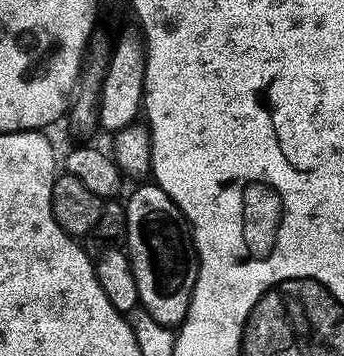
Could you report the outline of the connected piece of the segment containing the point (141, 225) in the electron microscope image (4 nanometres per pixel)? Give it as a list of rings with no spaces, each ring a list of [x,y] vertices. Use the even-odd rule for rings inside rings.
[[[153,182],[139,184],[142,185],[124,200],[124,251],[130,257],[132,274],[136,278],[139,305],[146,308],[156,322],[174,330],[181,325],[190,309],[190,299],[198,277],[198,257],[190,235],[190,225],[176,202]]]

